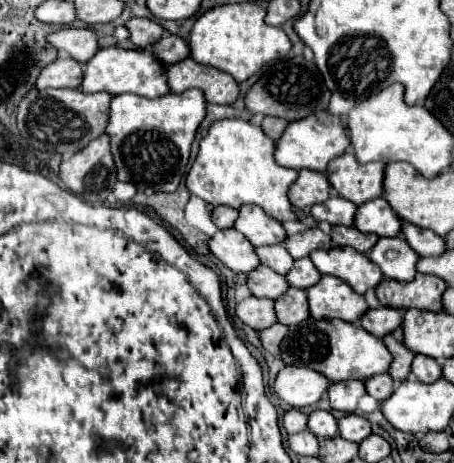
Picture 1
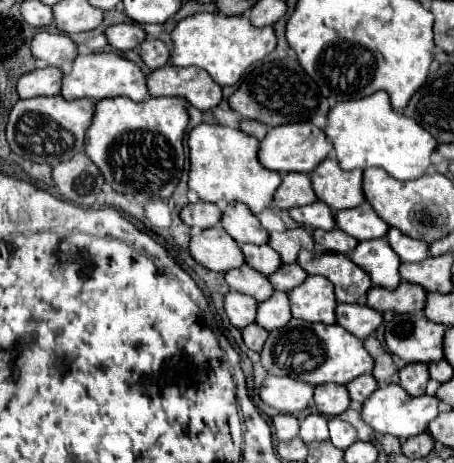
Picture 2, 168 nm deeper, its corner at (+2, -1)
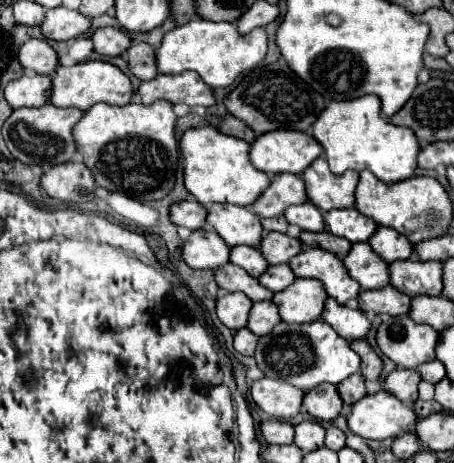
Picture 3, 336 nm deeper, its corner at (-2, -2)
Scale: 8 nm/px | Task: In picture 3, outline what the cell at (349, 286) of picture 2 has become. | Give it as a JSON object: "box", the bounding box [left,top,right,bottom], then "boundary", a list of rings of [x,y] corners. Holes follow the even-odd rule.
{"box":[290,249,360,305],"boundary":[[[304,249],[292,259],[290,269],[296,277],[322,281],[328,297],[334,297],[340,305],[348,299],[356,299],[360,293],[360,285],[348,277],[342,261],[330,251]]]}

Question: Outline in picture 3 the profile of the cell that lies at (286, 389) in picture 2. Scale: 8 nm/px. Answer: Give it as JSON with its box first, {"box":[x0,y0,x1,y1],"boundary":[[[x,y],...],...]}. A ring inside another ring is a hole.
{"box":[250,377,304,419],"boundary":[[[262,377],[250,387],[254,403],[274,419],[290,419],[300,413],[304,391],[278,379]]]}

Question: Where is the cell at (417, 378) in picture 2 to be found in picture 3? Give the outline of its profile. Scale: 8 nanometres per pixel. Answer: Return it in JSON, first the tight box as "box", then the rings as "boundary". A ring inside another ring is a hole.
{"box":[384,369,420,405],"boundary":[[[394,369],[384,381],[384,389],[396,395],[396,399],[400,399],[404,405],[414,405],[418,399],[418,383],[420,383],[418,371]]]}

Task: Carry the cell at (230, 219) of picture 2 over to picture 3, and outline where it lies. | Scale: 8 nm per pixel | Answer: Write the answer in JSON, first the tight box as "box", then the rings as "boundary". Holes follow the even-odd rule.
{"box":[206,205,262,247],"boundary":[[[210,205],[206,223],[230,245],[256,247],[262,237],[260,219],[240,205]]]}

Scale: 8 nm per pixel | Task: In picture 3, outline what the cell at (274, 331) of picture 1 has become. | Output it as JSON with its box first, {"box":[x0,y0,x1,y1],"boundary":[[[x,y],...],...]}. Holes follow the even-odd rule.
{"box":[234,327,258,355],"boundary":[[[246,327],[244,329],[238,329],[234,333],[234,349],[240,353],[240,355],[254,355],[254,349],[256,349],[256,343],[258,343],[258,337],[254,333],[250,333]]]}

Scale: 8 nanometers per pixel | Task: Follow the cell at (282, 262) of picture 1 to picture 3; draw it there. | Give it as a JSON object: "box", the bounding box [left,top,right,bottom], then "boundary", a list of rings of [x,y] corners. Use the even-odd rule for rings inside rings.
{"box":[230,245,268,277],"boundary":[[[236,245],[230,249],[230,261],[238,267],[242,267],[248,275],[252,277],[260,277],[262,271],[266,271],[268,263],[262,257],[262,253],[256,247],[248,247],[248,245]]]}

